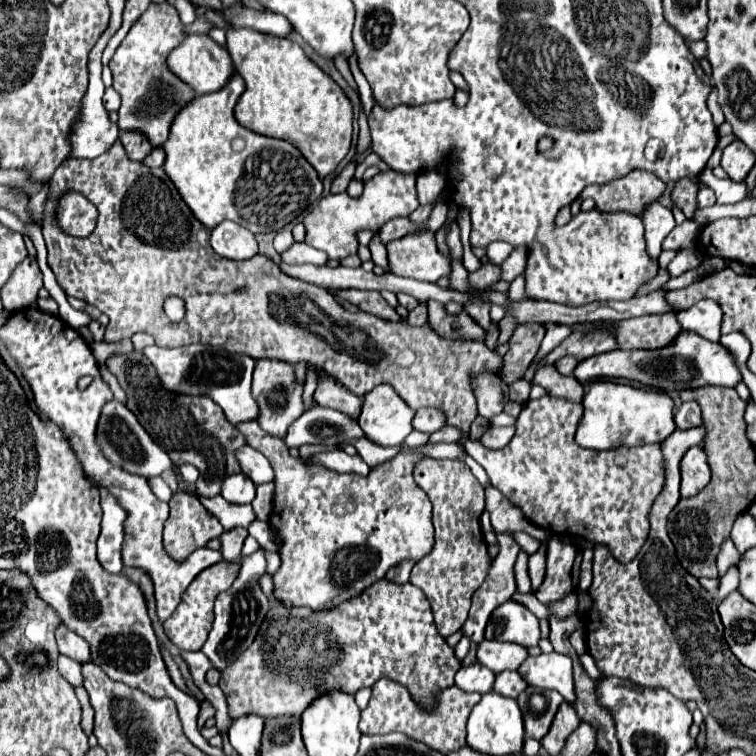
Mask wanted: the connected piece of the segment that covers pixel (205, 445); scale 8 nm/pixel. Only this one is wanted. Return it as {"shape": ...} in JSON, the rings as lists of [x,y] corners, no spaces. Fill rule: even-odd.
{"shape":[[[139,351],[111,355],[107,359],[107,367],[127,393],[127,409],[135,413],[135,417],[151,435],[151,439],[161,449],[165,449],[165,453],[175,465],[191,463],[201,471],[201,477],[197,479],[197,493],[201,497],[215,497],[221,491],[221,483],[225,481],[225,477],[241,471],[239,461],[235,461],[235,453],[237,449],[247,445],[247,441],[243,441],[243,435],[235,429],[235,425],[227,421],[215,401],[211,401],[209,397],[167,393],[167,389],[159,385],[155,369],[151,369],[151,363]]]}

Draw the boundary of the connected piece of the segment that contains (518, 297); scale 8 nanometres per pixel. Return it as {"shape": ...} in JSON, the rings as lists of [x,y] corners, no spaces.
{"shape":[[[523,273],[511,283],[511,289],[509,289],[509,301],[525,301],[527,295],[525,295],[525,277]]]}

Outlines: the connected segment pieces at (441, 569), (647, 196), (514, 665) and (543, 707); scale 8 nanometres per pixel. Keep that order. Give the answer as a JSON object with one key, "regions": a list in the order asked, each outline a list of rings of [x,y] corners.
{"regions":[[[[425,459],[415,467],[415,481],[433,503],[435,543],[431,553],[415,563],[409,581],[427,595],[433,607],[437,631],[443,637],[449,637],[463,627],[471,605],[471,595],[485,581],[491,567],[487,543],[479,523],[485,509],[485,493],[471,469],[461,461]]],[[[631,171],[623,179],[611,181],[607,185],[591,185],[583,189],[579,195],[579,201],[591,197],[597,203],[597,209],[601,213],[615,213],[615,211],[627,211],[631,215],[641,217],[643,209],[651,205],[651,201],[657,201],[663,191],[665,183],[659,181],[649,171]]],[[[481,641],[477,649],[477,659],[481,665],[489,667],[495,673],[501,671],[517,671],[519,665],[529,657],[527,649],[515,643],[499,643],[499,641]]],[[[527,687],[517,701],[525,721],[525,737],[541,741],[549,733],[555,713],[563,703],[563,697],[549,689]]]]}

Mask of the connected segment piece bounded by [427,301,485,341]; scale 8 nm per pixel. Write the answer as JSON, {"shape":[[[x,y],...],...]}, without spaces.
{"shape":[[[427,301],[429,307],[429,323],[431,327],[447,337],[447,339],[483,339],[485,331],[465,313],[461,311],[459,315],[449,315],[445,311],[445,305],[439,305],[439,301]]]}

